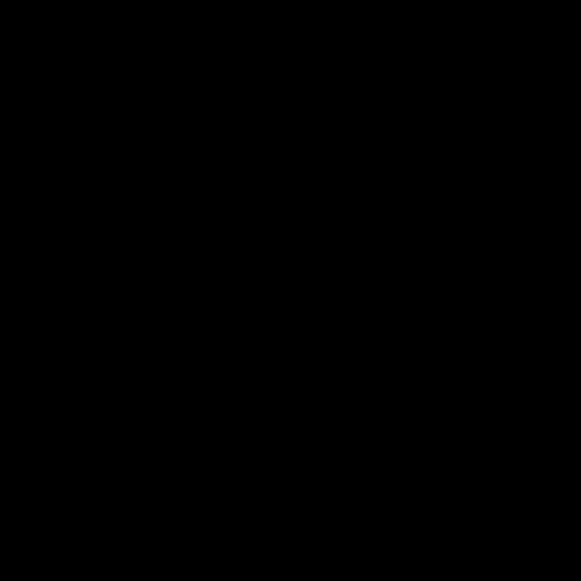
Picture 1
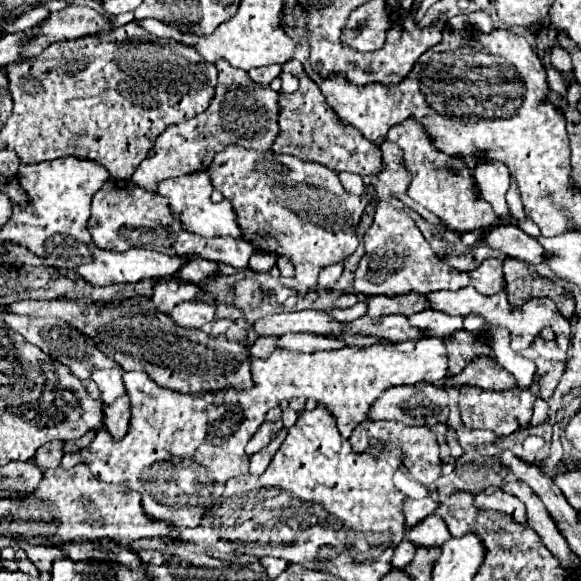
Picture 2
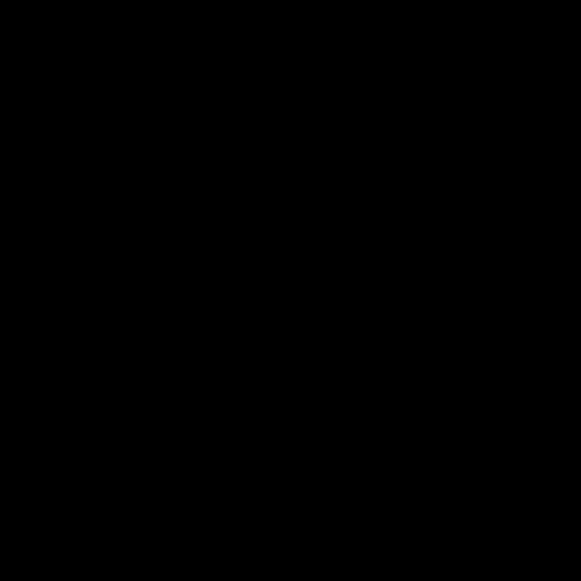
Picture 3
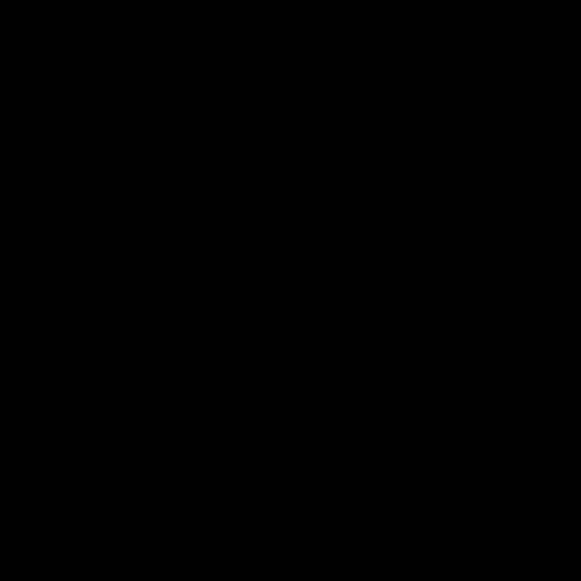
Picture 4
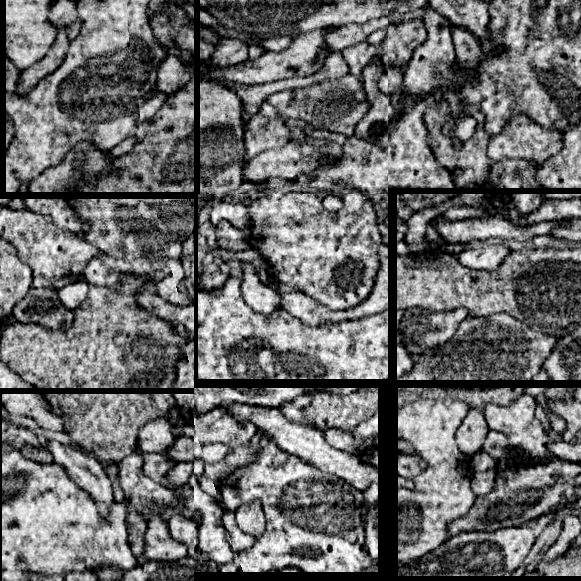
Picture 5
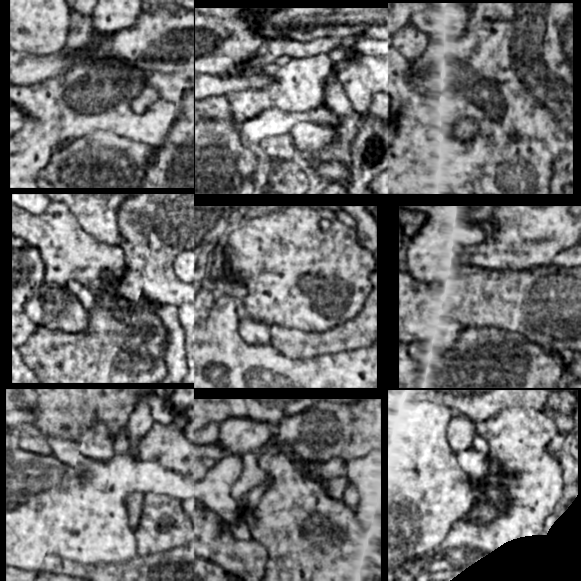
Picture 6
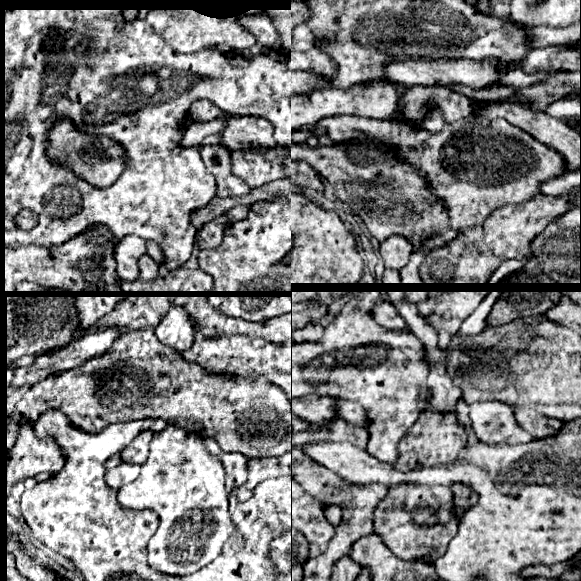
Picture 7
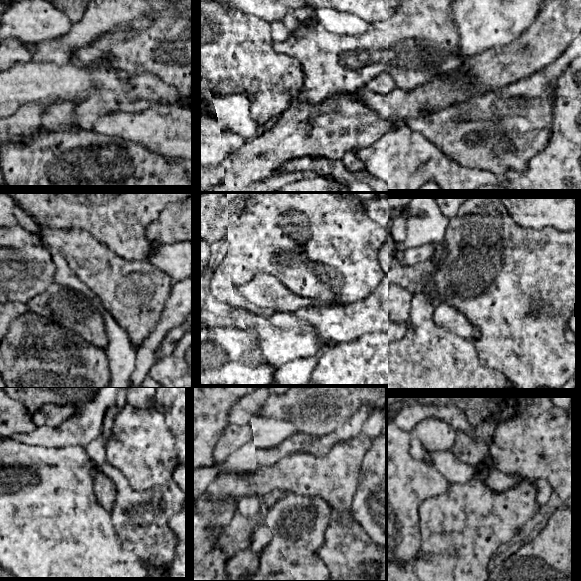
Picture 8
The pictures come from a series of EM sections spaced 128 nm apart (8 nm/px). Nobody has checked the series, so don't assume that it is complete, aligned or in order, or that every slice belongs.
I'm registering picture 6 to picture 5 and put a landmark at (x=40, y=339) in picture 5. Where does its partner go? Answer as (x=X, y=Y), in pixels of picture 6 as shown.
(x=47, y=336)

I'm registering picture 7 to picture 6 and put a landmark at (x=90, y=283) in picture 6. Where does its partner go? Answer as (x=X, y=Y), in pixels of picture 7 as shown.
(x=496, y=266)

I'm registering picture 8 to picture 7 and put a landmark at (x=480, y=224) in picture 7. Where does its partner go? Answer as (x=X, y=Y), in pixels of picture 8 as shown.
(x=97, y=243)

